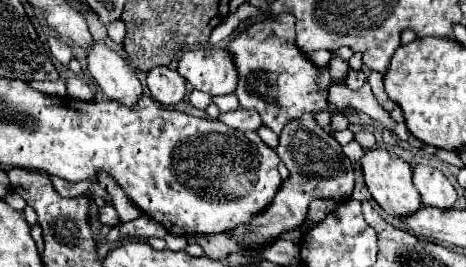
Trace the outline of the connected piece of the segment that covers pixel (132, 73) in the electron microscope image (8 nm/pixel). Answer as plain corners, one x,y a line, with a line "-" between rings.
94,42
94,50
88,54
88,70
90,70
90,74
94,76
94,80
98,82
98,86
102,88
102,92
108,98
118,100
122,106
126,106
130,110
140,102
140,98
142,98
142,86
140,86
140,80
136,76
136,70
124,58
120,58
120,54
112,52
104,44

